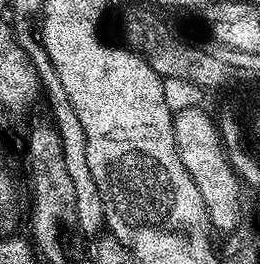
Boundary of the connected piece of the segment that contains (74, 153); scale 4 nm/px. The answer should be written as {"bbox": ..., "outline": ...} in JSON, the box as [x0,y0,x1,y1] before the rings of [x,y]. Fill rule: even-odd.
{"bbox":[21,33,105,235],"outline":[[[22,33],[21,45],[24,46],[36,72],[41,77],[41,89],[44,97],[49,97],[49,104],[53,108],[52,121],[57,127],[61,143],[63,144],[63,160],[67,160],[67,173],[75,187],[75,212],[77,213],[77,229],[83,235],[95,234],[105,226],[105,209],[103,200],[99,196],[99,188],[95,188],[95,180],[91,176],[91,168],[87,164],[87,138],[83,132],[83,124],[79,124],[79,116],[75,116],[71,100],[67,100],[67,92],[63,92],[63,84],[59,80],[59,72],[55,72],[55,64],[47,56],[44,46],[36,37]]]}

